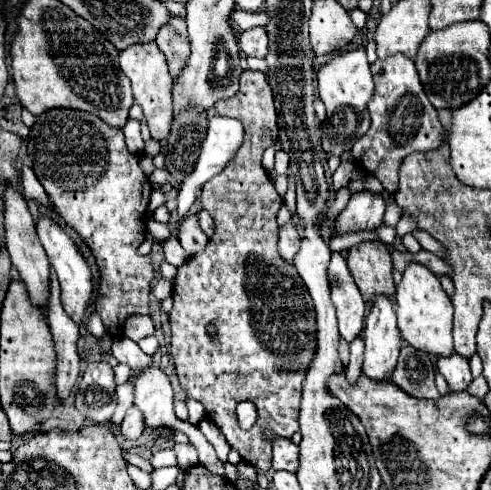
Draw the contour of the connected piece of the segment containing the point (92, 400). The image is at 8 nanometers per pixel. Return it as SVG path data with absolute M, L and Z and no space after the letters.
M91 362L75 394L75 408L89 424L106 423L117 407L114 370L105 362Z

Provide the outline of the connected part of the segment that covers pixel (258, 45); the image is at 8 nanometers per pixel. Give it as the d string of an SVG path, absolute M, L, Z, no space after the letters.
M251 28L251 30L241 32L239 48L245 52L245 56L265 58L267 56L267 30L265 28Z

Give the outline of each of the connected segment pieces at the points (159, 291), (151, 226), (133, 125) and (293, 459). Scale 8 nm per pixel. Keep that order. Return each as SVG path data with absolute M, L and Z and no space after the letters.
M159 280L155 286L153 286L153 294L159 298L159 300L165 300L165 298L169 298L171 294L173 294L173 280Z
M149 218L149 222L147 222L147 232L149 232L155 240L167 240L167 238L171 236L167 224L157 224L153 218Z
M129 120L123 128L123 134L125 134L125 144L127 148L135 154L135 156L141 156L143 154L143 138L141 138L141 132L139 132L139 122L137 120Z
M273 436L271 442L273 442L273 470L287 470L295 474L299 470L299 446L279 436Z

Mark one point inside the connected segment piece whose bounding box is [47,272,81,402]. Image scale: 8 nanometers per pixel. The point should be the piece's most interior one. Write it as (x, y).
(65, 332)

